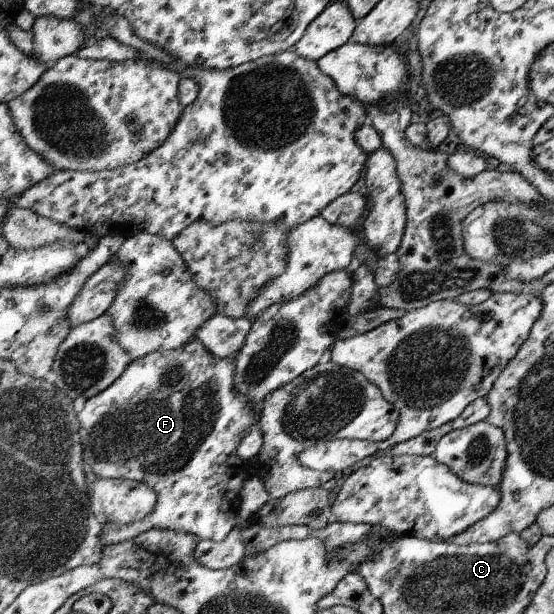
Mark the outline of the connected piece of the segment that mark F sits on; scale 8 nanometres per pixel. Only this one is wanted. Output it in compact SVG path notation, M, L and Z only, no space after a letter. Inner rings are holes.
M192 339L182 348L155 351L141 358L132 360L127 367L126 372L111 385L98 395L91 397L84 404L84 408L79 412L80 433L83 438L83 458L92 467L94 473L99 478L122 478L123 480L136 480L144 482L151 487L158 496L155 510L139 522L131 524L120 524L110 521L104 522L103 542L105 548L108 546L119 544L121 541L131 540L139 535L139 533L147 532L151 529L165 529L181 531L184 533L194 534L201 537L202 540L211 539L221 542L226 539L231 529L236 526L236 519L239 507L239 493L243 491L243 485L246 484L248 478L254 477L253 466L245 459L239 456L239 445L242 444L243 437L247 436L247 431L256 423L258 423L261 415L253 410L253 405L249 404L249 397L235 390L235 365L236 358L218 357L211 352L203 342L198 339Z

